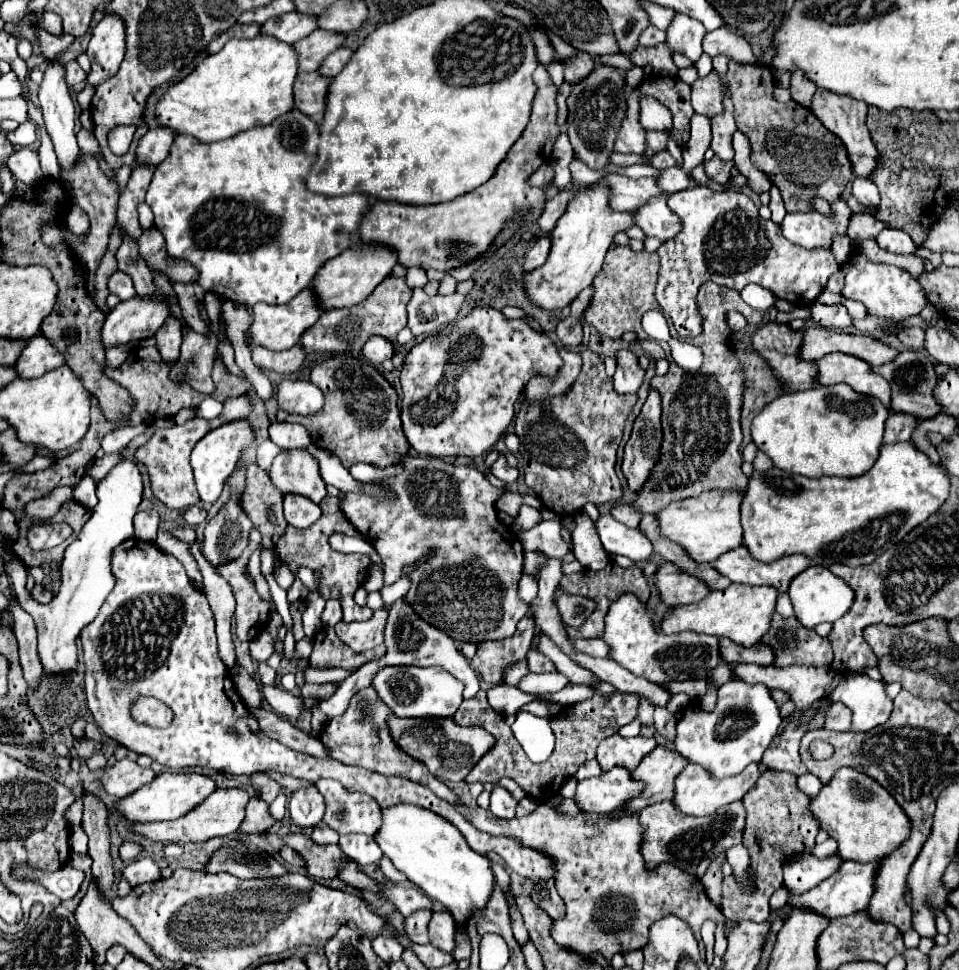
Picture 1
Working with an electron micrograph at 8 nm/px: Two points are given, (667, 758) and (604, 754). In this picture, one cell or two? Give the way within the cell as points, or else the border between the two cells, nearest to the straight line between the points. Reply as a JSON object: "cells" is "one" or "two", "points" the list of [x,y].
{"cells":"two","points":[[632,771],[636,769],[636,767],[638,767],[638,765],[657,746]]}

